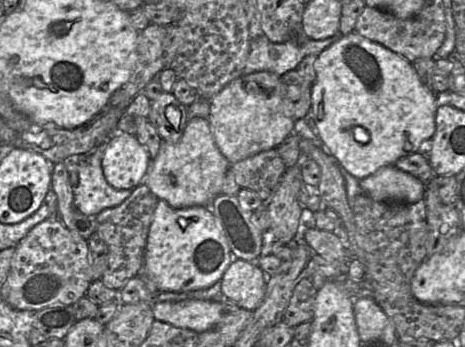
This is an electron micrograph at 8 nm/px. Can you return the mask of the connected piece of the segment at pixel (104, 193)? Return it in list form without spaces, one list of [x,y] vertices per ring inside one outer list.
[[[106,143],[92,152],[67,158],[78,161],[79,182],[73,187],[74,204],[86,216],[95,217],[106,208],[120,205],[133,189],[115,189],[106,180],[101,158]]]

